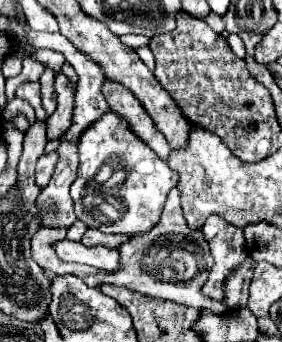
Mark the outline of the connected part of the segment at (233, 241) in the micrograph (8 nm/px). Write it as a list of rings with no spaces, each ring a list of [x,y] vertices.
[[[212,215],[204,227],[202,233],[210,245],[210,253],[214,257],[214,267],[208,273],[208,281],[202,287],[202,293],[210,299],[224,301],[224,283],[232,271],[238,269],[240,263],[248,257],[246,245],[244,245],[244,231],[236,229],[234,225],[228,225],[222,217]]]

